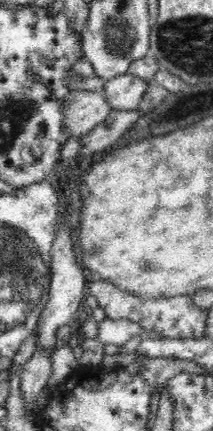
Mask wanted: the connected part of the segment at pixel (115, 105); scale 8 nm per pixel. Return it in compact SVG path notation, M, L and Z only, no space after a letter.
M126 73L106 81L103 89L104 98L113 109L137 109L147 88L148 82L144 79Z

